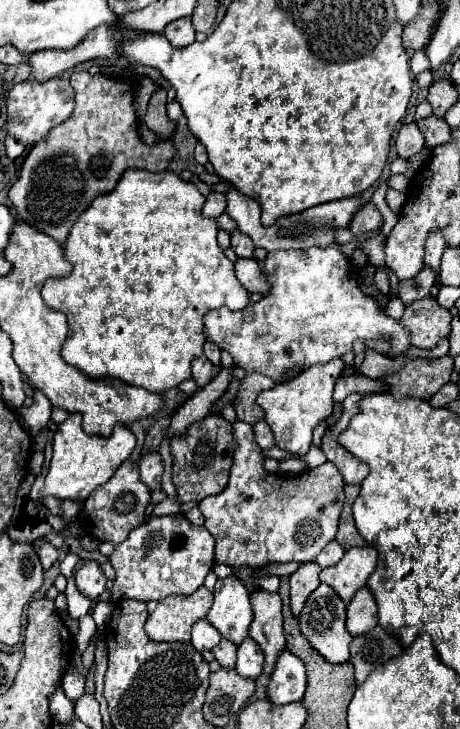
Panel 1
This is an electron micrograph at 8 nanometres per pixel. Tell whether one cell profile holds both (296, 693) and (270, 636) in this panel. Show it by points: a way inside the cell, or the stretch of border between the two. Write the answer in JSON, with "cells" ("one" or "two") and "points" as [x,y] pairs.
{"cells":"two","points":[[270,677],[271,674],[274,672],[274,665],[277,663],[277,658],[286,649]]}

